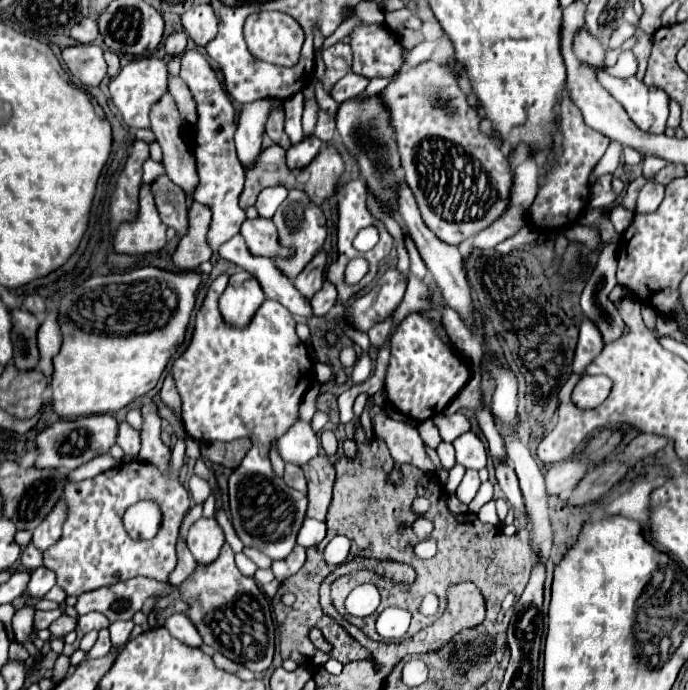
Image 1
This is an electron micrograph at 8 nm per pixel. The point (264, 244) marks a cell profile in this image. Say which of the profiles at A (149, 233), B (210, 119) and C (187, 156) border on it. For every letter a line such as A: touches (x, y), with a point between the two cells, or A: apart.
A: apart
B: touches (240, 225)
C: apart

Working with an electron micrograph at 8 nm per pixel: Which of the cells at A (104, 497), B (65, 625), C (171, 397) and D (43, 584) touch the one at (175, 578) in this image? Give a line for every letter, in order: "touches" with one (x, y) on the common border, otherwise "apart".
A: touches (176, 558)
B: apart
C: apart
D: apart

